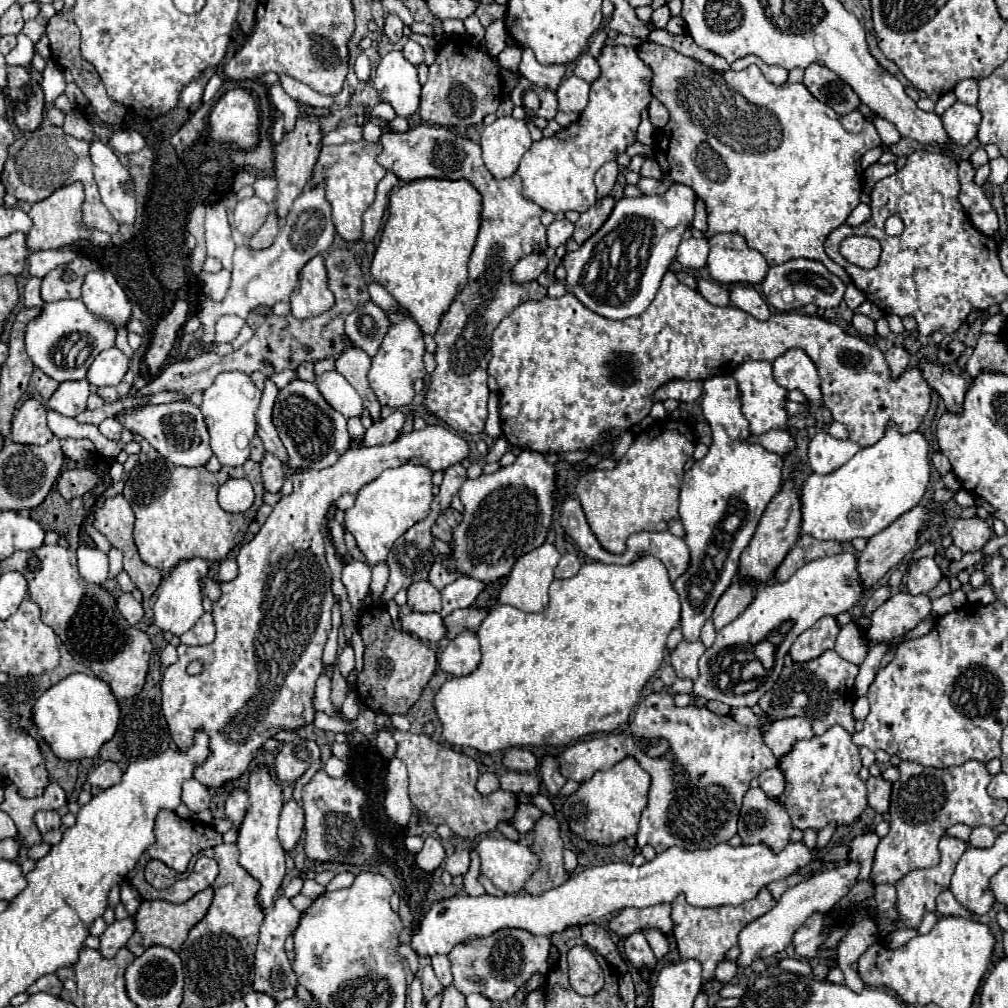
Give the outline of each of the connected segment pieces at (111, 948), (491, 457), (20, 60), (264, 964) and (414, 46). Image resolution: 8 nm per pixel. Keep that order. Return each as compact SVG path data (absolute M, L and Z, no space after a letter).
M133 918L115 920L111 926L107 926L107 930L101 936L101 948L99 948L103 958L113 958L119 952L119 948L123 948L127 944L127 940L133 936L133 932L135 932Z
M501 436L495 440L495 444L489 448L489 454L487 454L487 462L499 462L501 456L511 448L511 444Z
M17 34L17 46L6 55L6 64L29 66L31 58L33 58L33 42L25 34Z
M279 896L273 904L273 910L269 908L265 914L265 920L261 924L259 930L259 944L257 944L257 952L255 952L255 982L253 988L257 992L265 992L269 996L273 996L277 1002L285 1000L285 998L293 998L295 996L295 986L297 986L297 976L285 956L285 940L287 936L291 936L299 924L301 912L293 908L293 904L285 898Z
M407 40L405 42L405 46L403 46L403 56L411 62L411 64L421 64L423 62L423 48L417 44L417 42L413 42L413 40Z

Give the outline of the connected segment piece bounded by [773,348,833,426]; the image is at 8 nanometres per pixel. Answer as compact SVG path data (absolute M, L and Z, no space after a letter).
M791 348L773 362L773 378L785 390L801 390L809 404L809 414L821 422L831 424L833 416L823 402L821 382L813 360L799 348Z

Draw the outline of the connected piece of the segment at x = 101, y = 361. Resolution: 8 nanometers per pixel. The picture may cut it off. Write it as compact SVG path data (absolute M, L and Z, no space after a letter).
M119 348L103 350L95 356L87 370L87 382L95 386L115 386L123 380L129 370L129 358Z

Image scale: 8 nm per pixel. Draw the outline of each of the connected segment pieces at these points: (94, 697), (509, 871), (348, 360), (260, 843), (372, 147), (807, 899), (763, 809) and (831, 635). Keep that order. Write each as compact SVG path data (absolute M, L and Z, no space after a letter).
M71 674L59 684L51 686L33 708L37 732L51 744L53 752L63 760L95 758L105 742L109 742L119 728L121 708L107 682L89 674Z
M485 836L475 850L481 858L481 874L505 894L521 892L523 884L539 866L539 860L529 846L507 838Z
M347 336L343 338L343 342L345 342L345 348L343 348L341 356L335 360L335 368L361 394L365 408L371 412L371 418L379 420L381 406L379 406L377 398L373 396L373 392L371 392L371 388L367 384L367 372L369 372L369 366L371 366L371 358L361 348L355 348L349 342Z
M255 766L251 770L247 794L249 794L251 806L239 828L239 838L237 838L237 846L241 852L239 864L253 878L257 878L261 882L261 890L259 890L257 898L263 908L269 908L273 904L273 898L277 896L279 886L285 876L285 850L277 838L277 824L279 824L279 814L283 808L283 796L281 796L281 786L273 780L267 766Z
M347 142L339 146L323 146L319 162L315 164L315 172L311 178L311 184L317 184L321 178L327 186L327 200L333 208L333 224L337 228L337 234L347 242L357 242L361 238L363 228L363 214L375 200L375 188L379 180L387 174L383 166L377 164L377 154L381 152L379 142Z
M847 862L845 866L835 866L831 870L825 872L817 872L811 878L799 882L797 886L789 888L781 900L777 902L777 906L763 914L761 918L753 920L747 928L743 928L743 932L739 934L739 948L741 948L741 956L737 958L739 966L749 966L755 958L767 958L773 956L777 952L783 952L789 944L793 934L803 926L803 922L811 916L811 914L827 914L855 884L857 884L857 876L859 876L859 862Z
M749 788L739 814L739 836L743 844L765 844L781 852L791 840L791 818L785 808L761 788Z
M823 616L823 620L817 620L807 632L803 632L791 646L791 658L793 662L809 662L817 656L821 656L825 650L831 650L835 646L839 634L839 626L833 616Z

